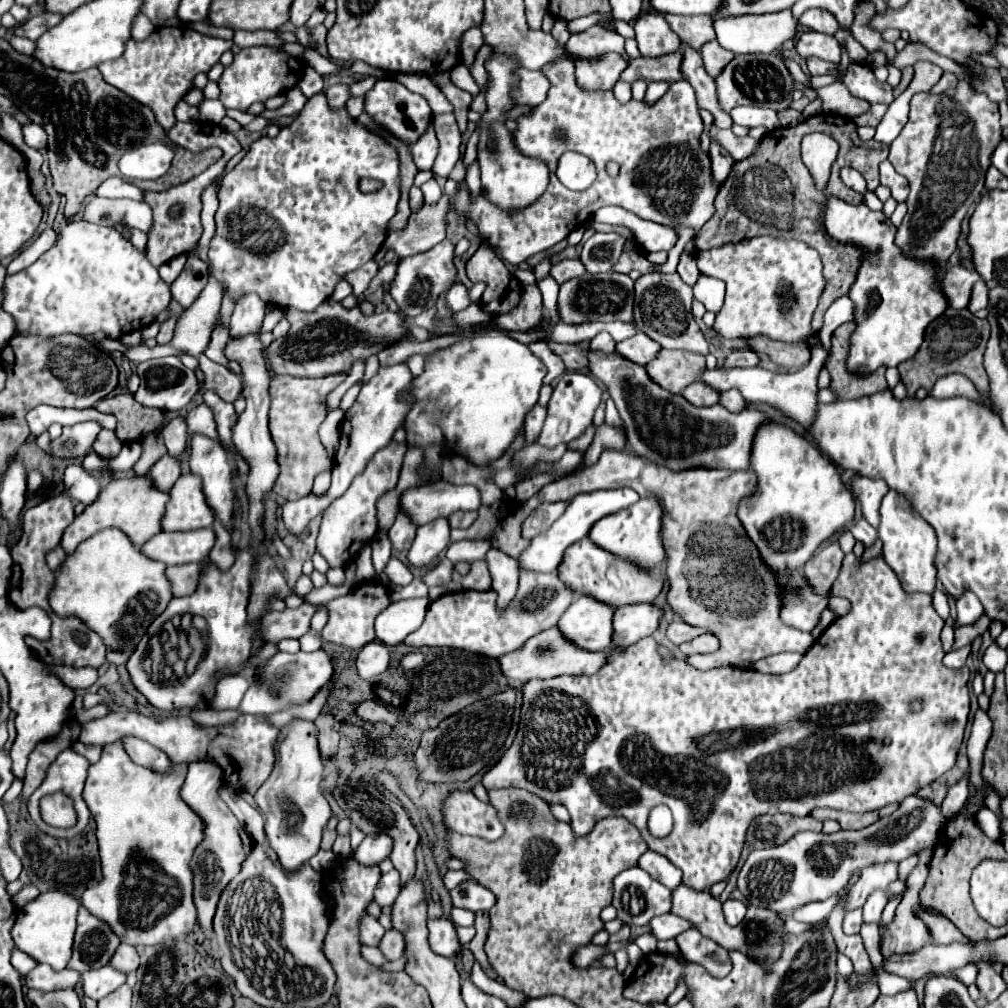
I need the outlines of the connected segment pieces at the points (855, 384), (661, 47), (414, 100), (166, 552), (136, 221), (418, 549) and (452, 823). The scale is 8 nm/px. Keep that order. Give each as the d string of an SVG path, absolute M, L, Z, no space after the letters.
M854 322L844 324L835 330L831 336L831 352L825 367L831 376L829 388L836 395L836 399L860 399L864 395L874 395L878 391L886 391L886 369L878 369L872 375L854 375L848 373L845 367L848 355L848 337L856 328Z
M660 13L640 15L634 23L634 31L642 57L662 57L680 47L678 35L674 35Z
M380 79L374 85L374 89L366 95L366 113L370 113L392 135L396 135L402 141L406 141L408 145L412 145L426 131L428 117L432 111L430 111L430 105L426 103L426 99L422 99L422 95L408 91L396 79Z
M198 529L198 531L160 531L150 537L142 547L142 555L160 561L164 565L184 565L184 563L200 563L204 561L214 545L214 531Z
M94 197L84 207L84 219L90 223L114 227L116 223L128 223L130 227L148 233L152 227L152 211L146 203L132 199L98 199Z
M434 519L422 527L418 527L416 539L408 551L408 559L412 565L428 565L438 557L440 551L444 551L450 543L450 527L448 519Z
M456 791L452 797L452 801L448 797L444 801L444 823L448 829L486 841L496 841L504 833L496 811L488 803L478 801L470 791Z

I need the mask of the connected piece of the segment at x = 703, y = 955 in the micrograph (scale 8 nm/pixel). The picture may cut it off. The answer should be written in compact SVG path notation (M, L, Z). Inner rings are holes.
M688 929L676 937L676 943L682 951L682 955L690 963L704 965L704 969L714 977L726 977L732 971L732 963L728 957L728 951L722 949L712 939L706 939L700 935L698 929Z

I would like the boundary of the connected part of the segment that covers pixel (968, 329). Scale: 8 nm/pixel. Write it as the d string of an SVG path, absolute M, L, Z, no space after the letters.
M968 309L960 311L946 311L938 319L932 321L932 325L926 329L926 337L914 359L899 365L899 374L904 385L907 387L909 397L914 397L916 389L924 387L926 391L932 391L934 383L948 375L948 373L962 373L966 375L980 391L988 389L988 377L982 365L982 357L986 351L986 341L990 337L988 321L982 321L974 317Z

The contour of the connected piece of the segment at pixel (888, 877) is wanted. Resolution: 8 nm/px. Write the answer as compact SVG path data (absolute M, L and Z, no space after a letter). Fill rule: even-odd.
M898 861L874 863L874 865L862 869L860 881L854 885L852 893L846 899L846 911L862 907L872 891L876 891L876 889L886 891L892 881L898 881Z

